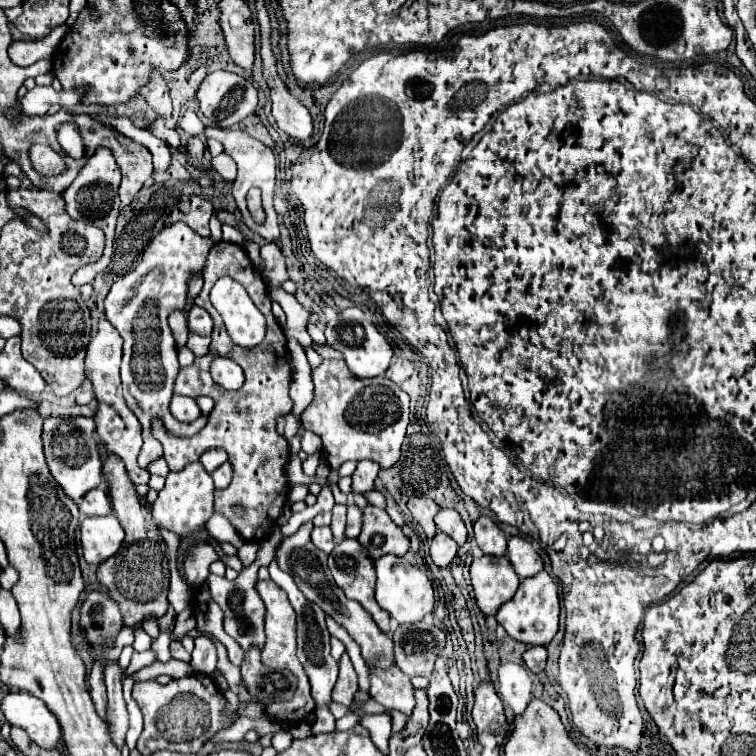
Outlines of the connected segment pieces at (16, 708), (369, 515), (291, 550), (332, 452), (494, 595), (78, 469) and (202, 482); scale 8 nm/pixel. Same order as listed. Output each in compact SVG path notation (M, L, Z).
M7 693L1 703L5 719L29 733L43 749L55 749L61 739L61 725L47 705L29 693Z
M367 505L363 509L363 531L359 535L359 543L369 551L373 559L381 555L405 555L409 551L409 539L403 535L401 527L397 527L387 511Z
M307 521L299 527L299 531L295 535L289 535L289 537L283 537L283 543L277 551L277 563L283 571L287 571L297 587L303 591L303 595L317 603L327 615L331 615L341 627L347 629L349 637L361 647L361 655L363 659L373 665L373 667L379 667L379 669L389 669L395 665L395 645L393 645L393 639L389 633L383 633L375 621L371 619L371 615L367 611L363 611L363 607L359 607L359 603L351 601L345 597L345 593L335 585L333 581L333 575L327 567L327 555L323 551L319 551L313 543L311 543L311 529L313 529L313 523Z
M325 359L313 371L313 401L303 411L303 429L313 431L323 441L323 457L331 467L329 483L337 483L337 469L341 463L353 459L371 459L387 469L397 463L405 429L409 425L409 395L385 375L375 379L359 379L349 373L347 365L339 359Z
M483 555L471 563L471 583L479 609L485 615L495 615L501 603L511 599L519 587L519 577L515 575L509 559Z
M45 417L43 447L49 471L73 501L79 501L87 491L99 487L103 481L103 463L97 445L95 421L91 417Z
M189 463L183 473L169 473L165 487L159 491L153 503L155 531L167 529L177 537L195 537L205 529L205 523L213 515L213 479L201 463Z

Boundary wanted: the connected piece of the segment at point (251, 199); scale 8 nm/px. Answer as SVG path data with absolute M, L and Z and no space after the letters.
M251 189L247 193L246 199L248 209L253 219L255 219L256 223L262 223L265 219L265 212L262 207L261 191L259 189Z

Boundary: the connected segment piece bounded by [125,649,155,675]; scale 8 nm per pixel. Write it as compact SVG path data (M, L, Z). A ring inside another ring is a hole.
M145 651L145 653L133 653L133 659L131 659L131 665L129 665L129 669L125 671L125 675L129 675L129 673L133 673L133 671L139 671L141 667L147 667L147 665L151 665L151 663L155 663L155 651Z

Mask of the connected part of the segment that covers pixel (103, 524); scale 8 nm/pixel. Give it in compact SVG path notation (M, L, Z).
M85 517L81 523L81 547L87 563L99 565L103 559L117 553L125 533L117 517Z

